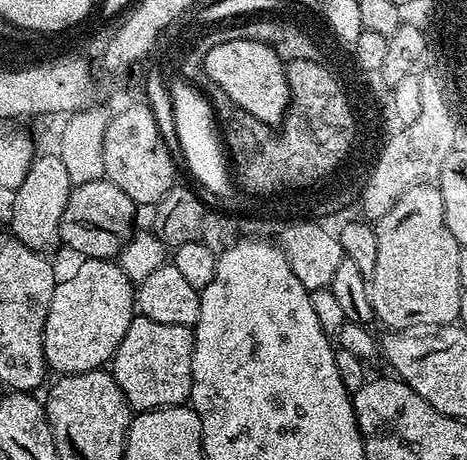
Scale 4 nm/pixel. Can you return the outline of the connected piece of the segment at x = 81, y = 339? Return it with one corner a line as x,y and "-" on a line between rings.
113,259
81,261
82,265
67,280
59,279
54,285
52,302
48,306
48,318
44,322
44,358
51,373
71,376
84,374
109,365
114,351
120,346
128,326
136,315
136,284
124,274
124,270

